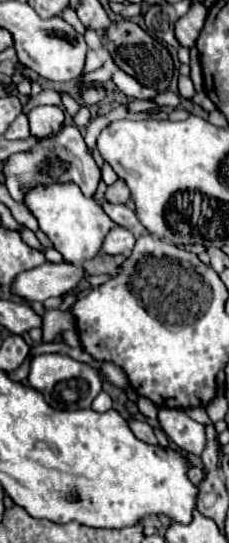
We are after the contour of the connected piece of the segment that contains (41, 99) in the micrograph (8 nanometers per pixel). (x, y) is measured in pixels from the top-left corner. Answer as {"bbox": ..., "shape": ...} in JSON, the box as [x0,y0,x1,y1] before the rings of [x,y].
{"bbox":[22,90,62,114],"shape":[[[42,90],[42,92],[36,96],[32,96],[30,101],[28,101],[22,107],[24,114],[27,114],[34,107],[39,105],[56,105],[60,106],[62,104],[59,93],[53,90]]]}

